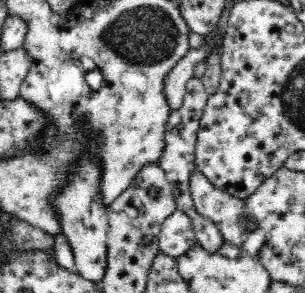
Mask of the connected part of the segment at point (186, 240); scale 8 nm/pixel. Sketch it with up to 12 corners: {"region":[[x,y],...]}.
{"region":[[176,209],[159,232],[160,250],[184,256],[197,244],[192,219]]}

